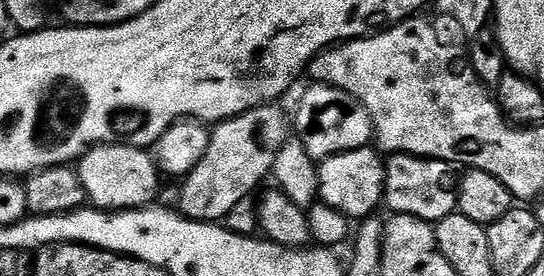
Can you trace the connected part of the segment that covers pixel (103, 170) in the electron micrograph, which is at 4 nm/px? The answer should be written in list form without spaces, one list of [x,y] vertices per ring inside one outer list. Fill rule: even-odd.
[[[132,142],[101,143],[92,147],[81,156],[76,168],[83,181],[85,198],[94,208],[110,213],[137,211],[158,202],[163,175],[157,160],[146,148],[135,147]]]

